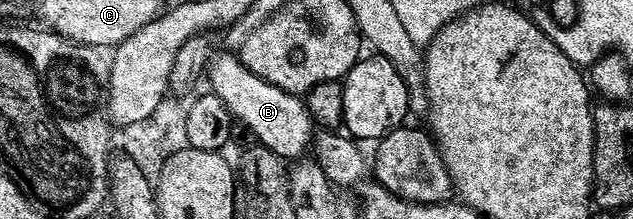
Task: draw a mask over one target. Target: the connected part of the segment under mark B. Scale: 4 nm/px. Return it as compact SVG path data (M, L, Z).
M214 54L207 64L207 76L213 86L210 87L212 94L217 95L223 105L227 105L236 122L251 129L254 140L260 146L271 149L286 161L304 156L315 131L304 102L298 96L290 95L288 91L255 77L255 73L241 64L236 54L225 54L229 55Z

